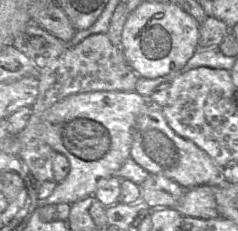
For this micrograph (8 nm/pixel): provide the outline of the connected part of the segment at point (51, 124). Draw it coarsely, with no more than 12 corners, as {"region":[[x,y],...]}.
{"region":[[136,91],[72,94],[41,138],[70,170],[38,207],[93,195],[131,157]]}

